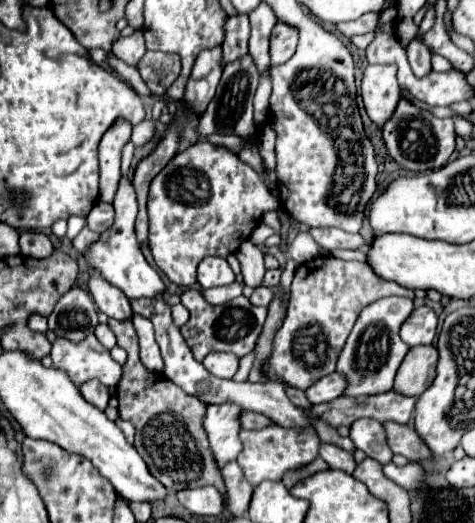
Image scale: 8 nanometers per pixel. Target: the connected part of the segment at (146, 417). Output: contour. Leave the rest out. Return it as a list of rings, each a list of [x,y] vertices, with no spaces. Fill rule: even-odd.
[[[108,319],[108,327],[114,331],[118,345],[128,353],[128,359],[122,367],[122,377],[116,387],[116,397],[120,401],[120,417],[130,421],[136,429],[134,447],[140,457],[146,461],[150,473],[172,493],[182,491],[182,487],[204,487],[214,485],[224,493],[224,483],[220,471],[208,455],[208,439],[204,439],[204,429],[200,419],[204,417],[206,403],[198,401],[192,395],[186,395],[176,383],[166,379],[160,373],[148,371],[138,359],[138,335],[130,319],[118,321]]]

